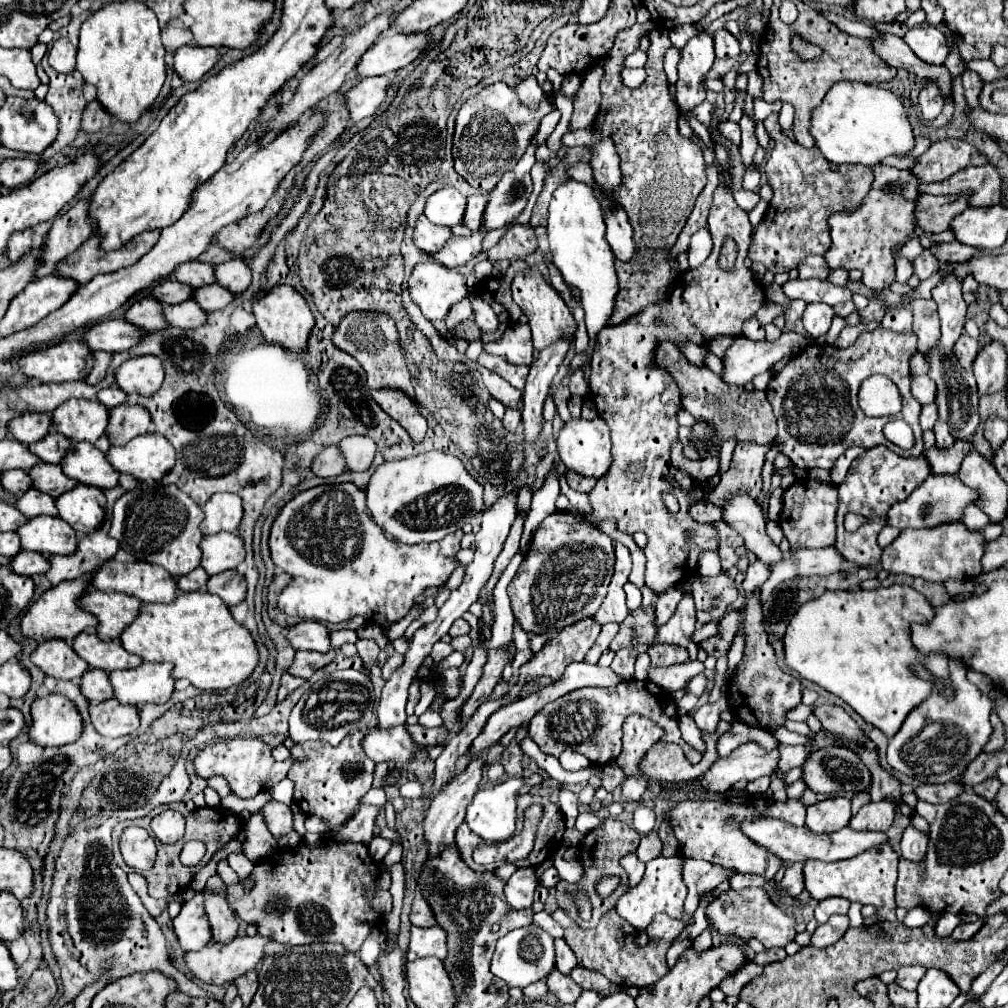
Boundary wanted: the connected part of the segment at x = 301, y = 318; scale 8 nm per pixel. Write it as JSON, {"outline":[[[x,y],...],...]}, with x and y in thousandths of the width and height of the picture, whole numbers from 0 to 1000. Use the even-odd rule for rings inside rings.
{"outline":[[[273,283],[265,291],[261,291],[259,297],[255,297],[251,301],[251,313],[253,313],[257,328],[261,330],[261,334],[267,340],[275,340],[275,342],[281,342],[281,344],[287,344],[293,348],[301,348],[301,344],[305,342],[307,326],[311,326],[311,311],[309,311],[305,299],[301,297],[301,293],[297,289],[293,289],[291,285]]]}

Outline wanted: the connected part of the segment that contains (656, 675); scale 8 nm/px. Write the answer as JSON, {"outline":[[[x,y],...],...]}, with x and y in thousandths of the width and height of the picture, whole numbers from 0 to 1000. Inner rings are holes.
{"outline":[[[682,656],[680,660],[668,660],[664,664],[644,664],[644,676],[648,676],[650,680],[654,680],[656,684],[668,688],[678,684],[680,676],[684,676],[684,672],[689,672],[691,668],[697,668],[699,662],[695,656]]]}

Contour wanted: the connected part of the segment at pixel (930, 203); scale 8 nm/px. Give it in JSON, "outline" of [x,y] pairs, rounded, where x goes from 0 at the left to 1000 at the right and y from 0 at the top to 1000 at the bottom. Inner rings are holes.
{"outline":[[[912,193],[910,211],[906,213],[918,231],[934,231],[941,227],[941,219],[955,207],[959,207],[955,193]]]}

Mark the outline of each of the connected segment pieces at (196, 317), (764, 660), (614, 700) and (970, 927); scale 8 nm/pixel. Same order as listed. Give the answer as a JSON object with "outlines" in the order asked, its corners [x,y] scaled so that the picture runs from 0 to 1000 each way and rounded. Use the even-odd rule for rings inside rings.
{"outlines":[[[[184,299],[180,303],[164,303],[162,314],[168,322],[180,326],[191,326],[203,320],[203,309],[193,299]]],[[[749,584],[749,588],[743,592],[741,600],[735,606],[725,606],[721,608],[715,616],[713,616],[713,628],[695,636],[693,642],[707,652],[717,652],[723,648],[727,634],[731,630],[731,624],[737,620],[737,628],[739,628],[739,646],[737,646],[737,654],[735,658],[729,662],[725,674],[723,674],[723,682],[721,682],[721,689],[723,689],[723,699],[727,709],[731,711],[731,715],[739,717],[741,721],[753,721],[753,723],[761,723],[761,725],[769,725],[771,721],[779,719],[779,709],[783,703],[791,701],[795,697],[795,684],[793,684],[793,676],[789,672],[785,672],[783,668],[777,668],[771,662],[769,656],[769,648],[767,642],[761,636],[761,628],[757,626],[755,620],[755,596],[753,596],[755,584]]],[[[620,676],[614,678],[612,682],[578,682],[572,686],[566,686],[559,691],[555,691],[553,695],[541,699],[537,703],[537,707],[531,709],[531,713],[527,713],[525,717],[525,731],[535,739],[535,743],[543,749],[555,751],[557,745],[561,745],[563,741],[572,743],[574,747],[578,747],[584,755],[590,757],[602,757],[608,751],[612,751],[616,747],[616,719],[618,715],[626,709],[638,709],[646,715],[650,715],[652,719],[656,719],[660,723],[658,735],[668,735],[676,739],[680,745],[680,749],[685,749],[685,756],[691,758],[697,749],[681,738],[676,733],[676,725],[672,719],[672,703],[670,703],[670,695],[664,689],[658,689],[658,686],[654,686],[654,682],[644,678],[644,684],[638,676]]],[[[953,914],[953,918],[949,918],[949,920],[945,922],[943,930],[949,932],[949,934],[959,934],[959,932],[963,932],[965,926],[969,926],[973,920],[975,920],[975,914],[969,914],[969,916],[957,916],[957,914]]]]}

